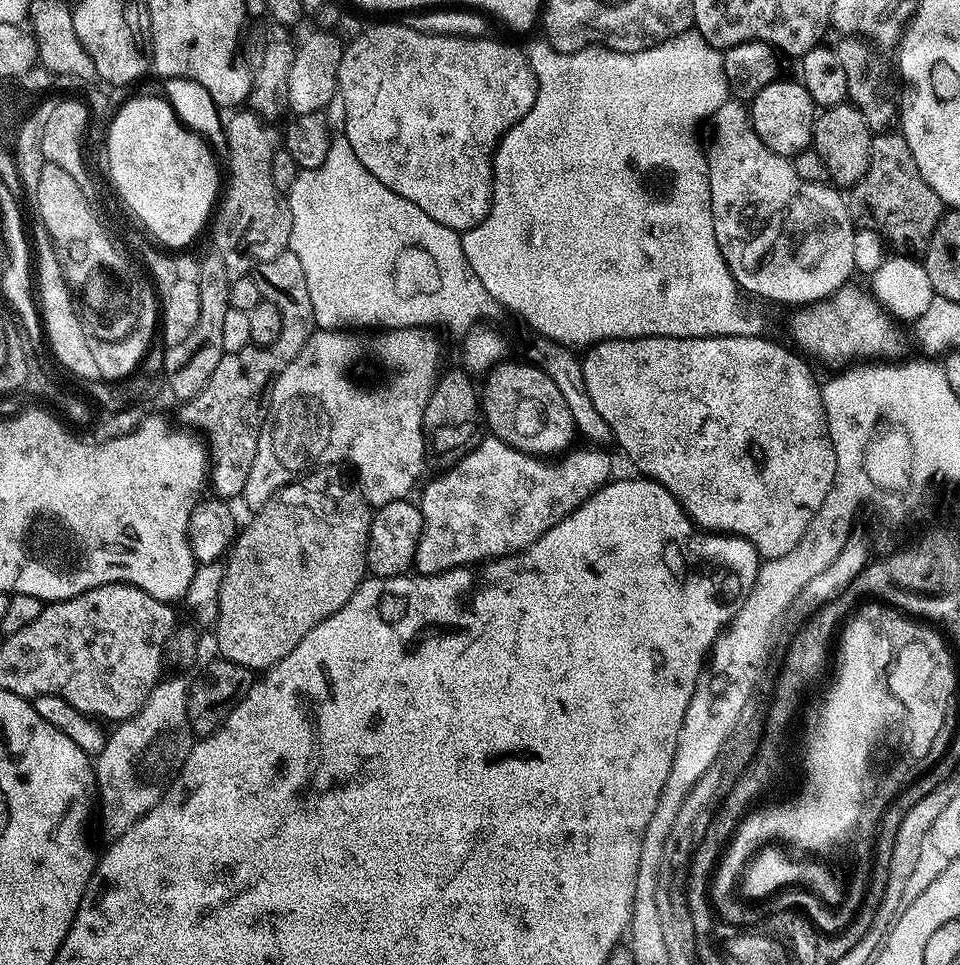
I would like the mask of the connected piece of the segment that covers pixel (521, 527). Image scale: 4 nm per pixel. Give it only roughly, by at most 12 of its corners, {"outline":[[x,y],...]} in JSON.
{"outline":[[484,438],[418,498],[422,576],[527,550],[609,483]]}

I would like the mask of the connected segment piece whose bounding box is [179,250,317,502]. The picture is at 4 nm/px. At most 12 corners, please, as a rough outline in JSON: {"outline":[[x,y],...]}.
{"outline":[[292,251],[254,269],[284,309],[269,348],[218,362],[179,405],[208,435],[210,488],[243,497],[272,381],[317,331]]}

